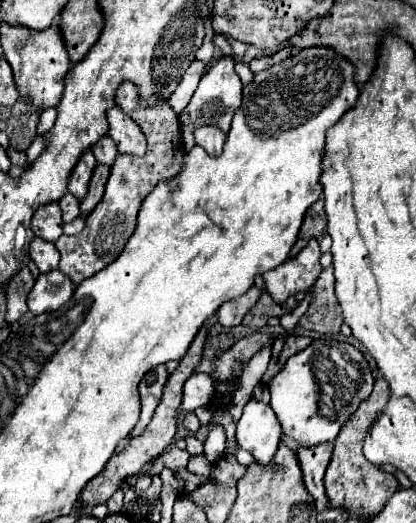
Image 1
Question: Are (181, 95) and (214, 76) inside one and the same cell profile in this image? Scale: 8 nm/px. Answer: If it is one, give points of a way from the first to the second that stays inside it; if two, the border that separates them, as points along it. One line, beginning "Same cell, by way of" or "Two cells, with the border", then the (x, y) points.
Two cells, with the border (179, 116), (190, 103), (191, 97), (195, 93), (206, 67)

